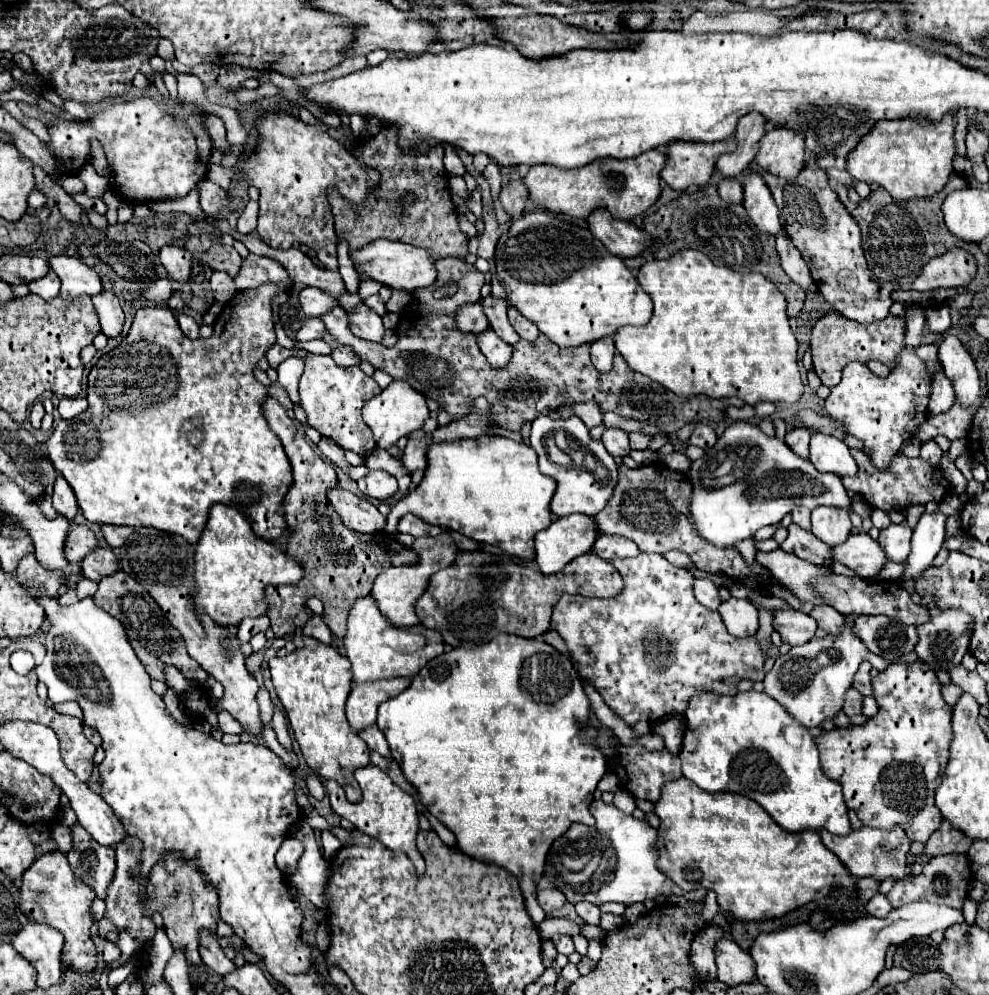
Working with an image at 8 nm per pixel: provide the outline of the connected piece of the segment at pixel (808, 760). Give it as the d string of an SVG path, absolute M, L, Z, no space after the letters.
M749 690L737 692L733 696L717 692L697 692L689 700L689 706L685 710L685 736L679 758L683 776L695 782L701 790L743 794L763 806L767 814L773 816L773 820L789 832L827 828L831 834L845 836L851 830L841 784L825 778L813 736L805 726L793 720L777 700L773 700L765 692Z

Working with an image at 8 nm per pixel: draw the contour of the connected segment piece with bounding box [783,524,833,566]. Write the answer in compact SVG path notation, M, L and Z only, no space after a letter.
M793 524L787 526L787 532L789 532L789 536L783 542L785 552L791 552L811 564L831 566L833 560L829 554L829 546L825 546L825 542L821 542L813 532L801 530L799 526L793 526Z

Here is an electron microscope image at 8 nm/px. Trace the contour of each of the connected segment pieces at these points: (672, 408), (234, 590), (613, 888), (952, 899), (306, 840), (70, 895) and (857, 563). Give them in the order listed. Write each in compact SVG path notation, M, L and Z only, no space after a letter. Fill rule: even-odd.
M443 258L437 262L439 278L433 286L421 288L413 292L411 304L401 314L399 322L399 340L395 346L387 348L383 344L373 344L369 340L357 338L349 330L347 312L341 306L329 310L329 314L321 316L327 332L343 346L353 348L353 352L367 360L375 370L383 370L393 380L403 380L425 396L431 396L441 410L445 410L453 420L459 420L461 414L469 412L469 404L477 396L487 396L491 404L493 422L507 430L521 430L527 420L535 420L539 412L557 410L563 406L567 398L569 404L595 400L607 412L613 410L625 418L637 418L649 424L659 426L663 432L677 432L689 420L705 420L711 418L719 422L725 418L727 400L713 400L707 396L683 398L661 384L649 380L647 376L629 368L623 356L615 356L611 372L599 372L589 358L589 344L581 344L577 348L561 350L553 344L545 334L537 336L537 342L519 340L513 346L511 362L505 368L491 368L477 346L477 336L473 332L461 332L457 328L457 308L461 304L479 302L479 290L485 284L483 274L473 266L465 264L459 258ZM455 280L457 292L453 296L435 300L433 292L439 288L447 288Z
M215 504L209 512L207 526L195 548L195 608L207 614L219 626L239 626L247 616L265 614L267 602L263 588L267 584L297 584L303 578L301 564L267 540L253 534L249 520L227 504Z
M603 800L591 802L591 814L597 820L595 826L583 826L583 824L571 824L571 828L553 842L547 860L545 860L545 878L565 894L565 898L571 904L577 902L593 902L597 906L605 902L621 902L625 906L635 902L645 902L647 898L655 898L659 894L671 896L671 894L685 894L673 880L663 874L657 866L657 850L653 848L657 842L657 830L651 828L645 820L639 820L635 816L623 814L613 804L605 804Z
M945 854L931 858L925 862L923 872L917 876L907 876L897 880L893 890L887 894L891 904L895 908L905 906L909 902L935 902L935 904L955 904L955 908L961 908L965 898L967 898L967 888L971 880L971 868L969 868L969 858L963 854Z
M299 820L289 836L303 844L303 854L297 860L295 872L287 874L287 882L295 886L295 890L301 892L313 906L325 910L325 884L329 878L329 866L317 848L313 828L307 824L307 820Z
M59 850L39 854L35 858L33 866L29 866L29 870L25 870L25 874L23 874L21 910L27 916L31 916L35 922L49 924L65 936L63 960L67 962L69 968L81 970L81 972L89 972L97 966L95 946L89 936L89 928L93 924L89 908L91 908L93 900L95 900L95 892L89 886L85 886L83 882L79 882L79 878L75 880L75 874L71 872L71 868L67 864L65 854Z
M867 532L851 534L841 546L833 546L833 560L849 566L861 578L873 578L887 562L885 552Z

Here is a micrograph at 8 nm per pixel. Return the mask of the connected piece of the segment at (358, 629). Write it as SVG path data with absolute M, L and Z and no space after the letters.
M371 596L359 598L347 618L345 656L353 664L353 682L373 682L383 678L415 676L431 658L443 652L443 638L437 630L429 630L423 624L409 628L397 628L387 622Z

